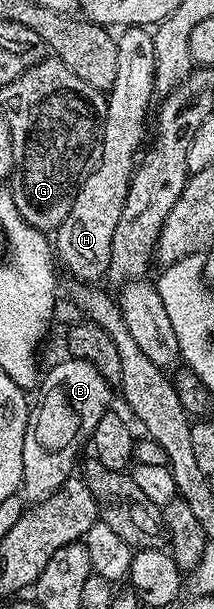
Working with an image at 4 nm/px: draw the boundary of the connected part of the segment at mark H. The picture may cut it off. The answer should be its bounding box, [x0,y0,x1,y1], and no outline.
[53,26,157,282]

